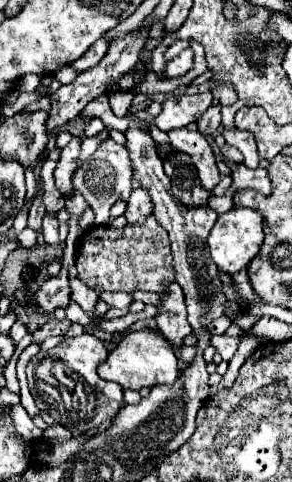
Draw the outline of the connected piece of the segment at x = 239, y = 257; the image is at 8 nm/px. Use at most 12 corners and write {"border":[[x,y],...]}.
{"border":[[234,206],[208,236],[222,272],[248,268],[264,240],[262,216]]}

